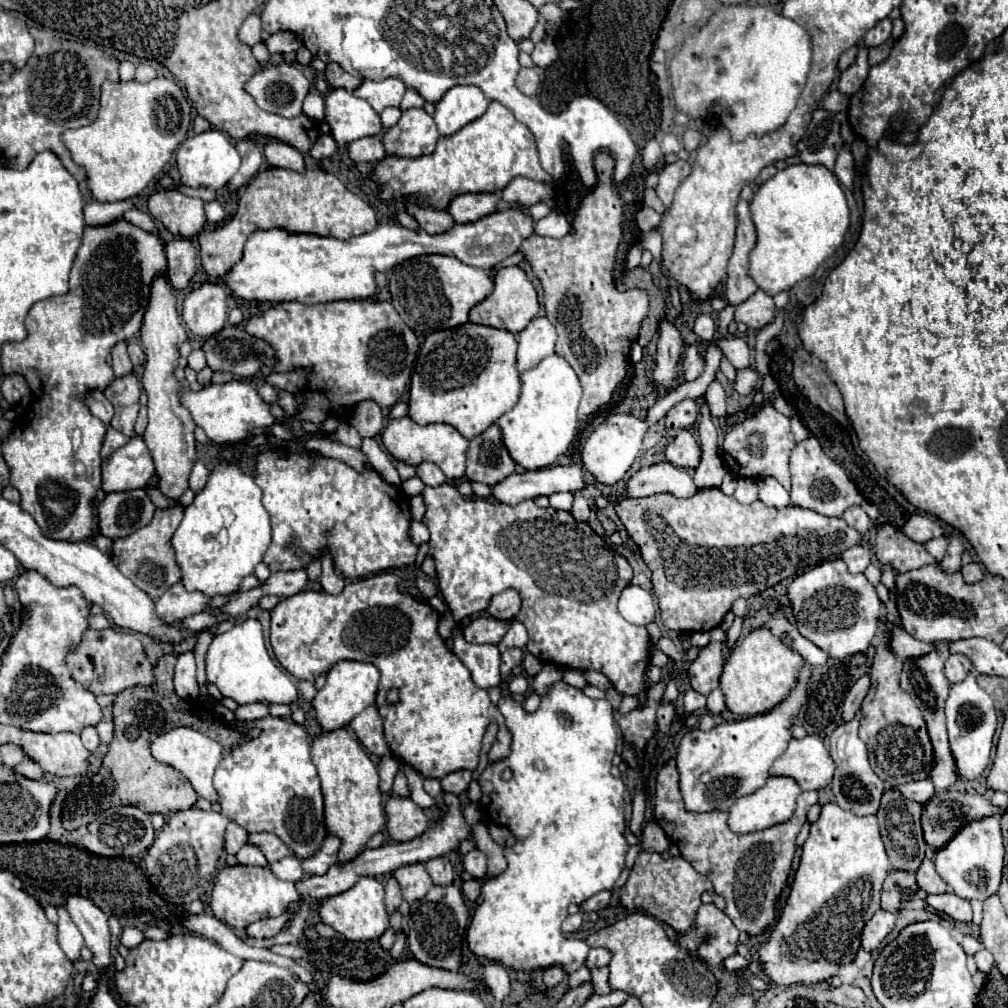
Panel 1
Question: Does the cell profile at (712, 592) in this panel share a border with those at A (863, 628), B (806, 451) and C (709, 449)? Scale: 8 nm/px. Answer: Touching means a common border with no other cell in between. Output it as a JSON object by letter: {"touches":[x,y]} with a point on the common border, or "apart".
{"A":{"touches":[817,564]},"B":{"touches":[816,512]},"C":{"touches":[709,488]}}

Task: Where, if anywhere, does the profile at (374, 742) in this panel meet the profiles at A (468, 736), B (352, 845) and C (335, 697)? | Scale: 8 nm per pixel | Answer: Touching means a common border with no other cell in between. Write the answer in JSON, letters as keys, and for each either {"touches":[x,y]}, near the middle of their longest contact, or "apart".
{"A":{"touches":[383,730]},"B":{"touches":[360,742]},"C":{"touches":[359,713]}}

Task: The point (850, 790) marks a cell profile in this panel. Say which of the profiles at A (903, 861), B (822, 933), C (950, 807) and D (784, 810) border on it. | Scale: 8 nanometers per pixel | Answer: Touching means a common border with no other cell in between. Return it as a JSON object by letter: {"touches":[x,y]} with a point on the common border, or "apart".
{"A":{"touches":[880,801]},"B":{"touches":[851,811]},"C":"apart","D":"apart"}

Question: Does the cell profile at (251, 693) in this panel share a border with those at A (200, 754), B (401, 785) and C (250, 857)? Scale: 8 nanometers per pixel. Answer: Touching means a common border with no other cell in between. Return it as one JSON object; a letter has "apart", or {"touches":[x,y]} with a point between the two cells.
{"A":"apart","B":"apart","C":"apart"}

